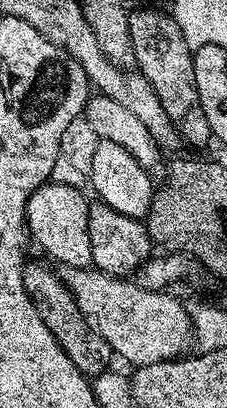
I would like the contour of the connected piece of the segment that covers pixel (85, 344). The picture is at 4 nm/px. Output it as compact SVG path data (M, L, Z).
M31 259L23 266L23 282L27 298L33 303L45 327L49 327L53 339L57 339L61 351L65 351L65 355L73 359L73 367L77 367L77 371L87 374L91 379L108 372L112 368L111 361L113 362L109 343L105 343L105 339L89 324L85 315L81 315L81 307L77 307L62 276L58 272L55 274L45 262Z

